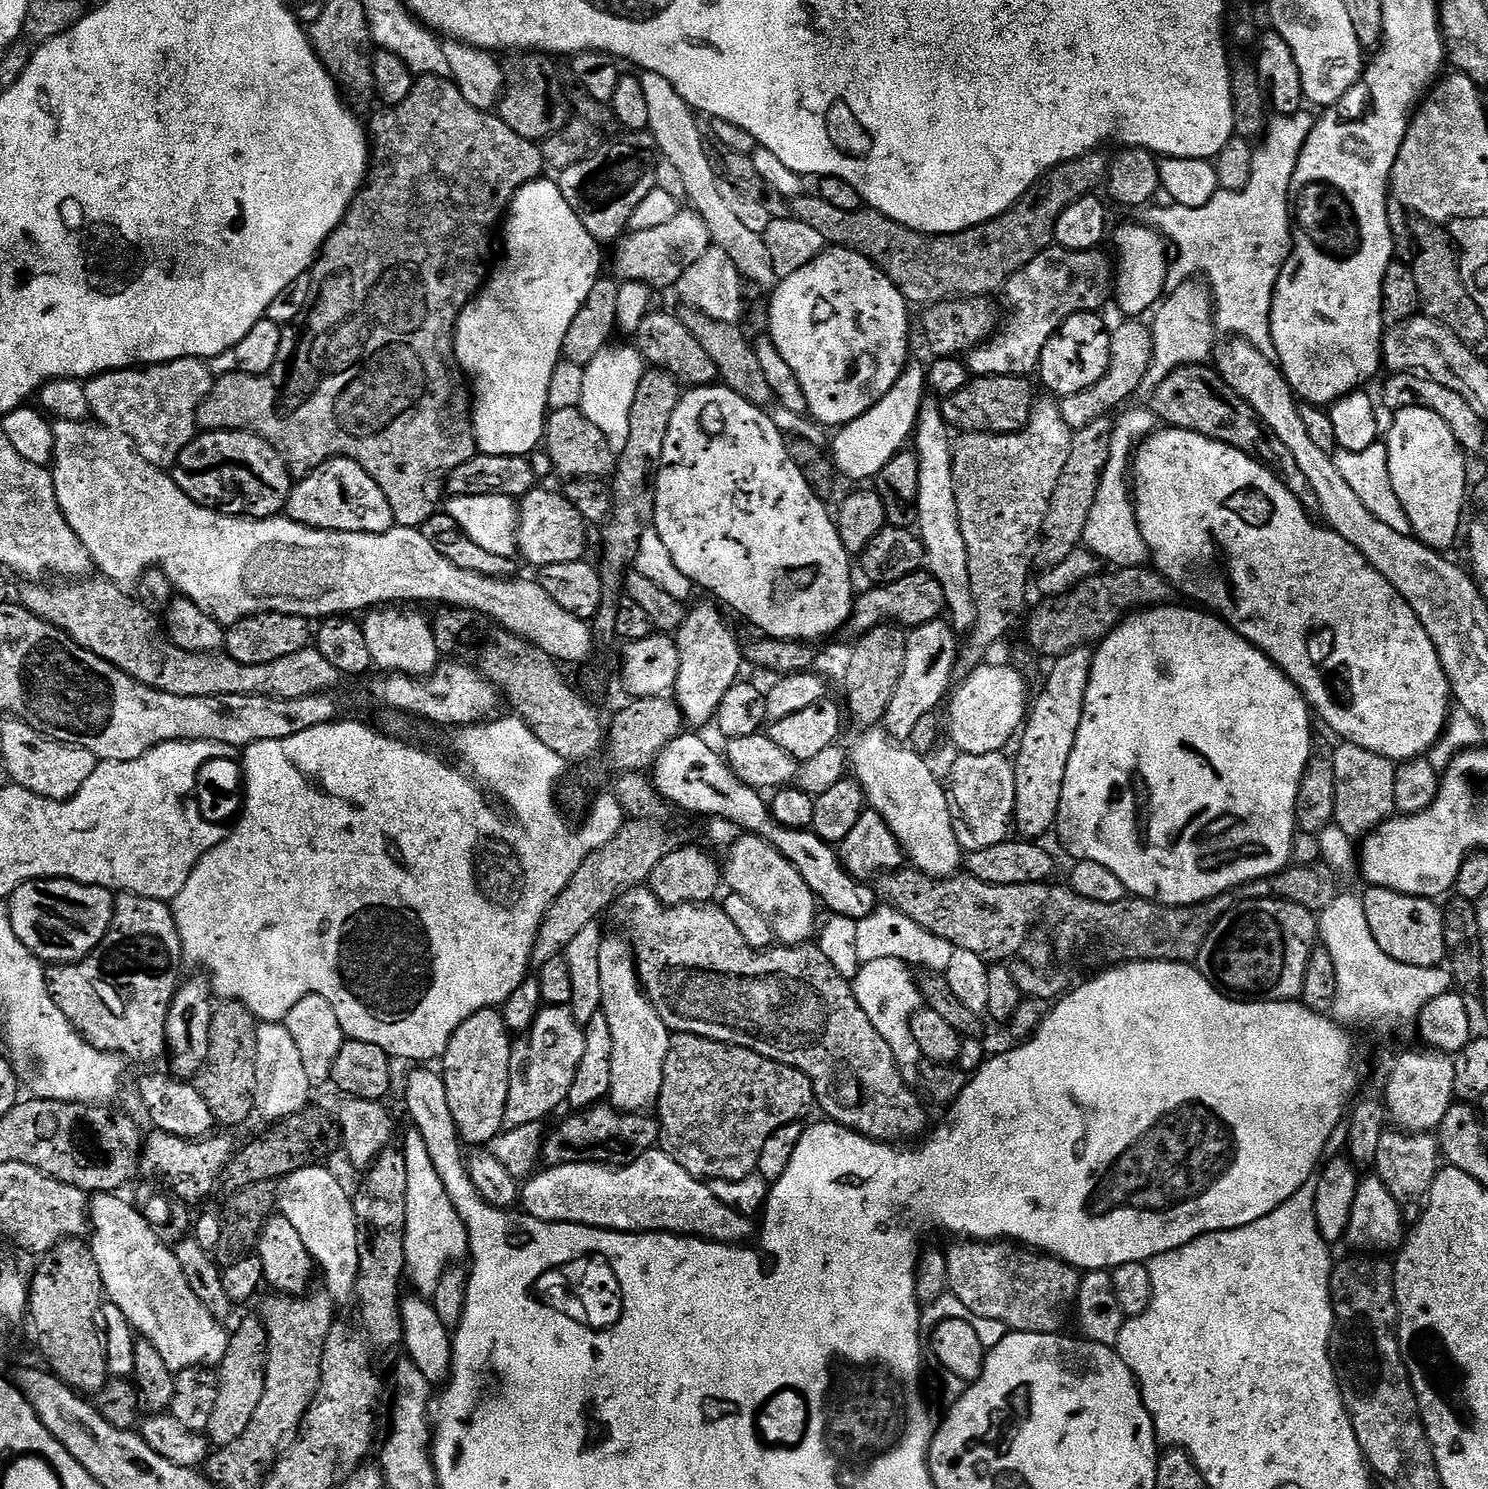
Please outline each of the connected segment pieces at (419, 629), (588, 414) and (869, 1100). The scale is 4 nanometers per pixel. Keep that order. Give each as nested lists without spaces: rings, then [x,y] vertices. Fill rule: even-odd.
[[[384,606],[379,610],[372,610],[363,617],[362,627],[366,634],[366,650],[370,650],[370,658],[377,669],[385,673],[400,672],[404,676],[427,676],[437,664],[441,663],[442,657],[438,646],[434,642],[434,628],[424,616],[416,612],[399,612],[399,607]]]
[[[609,346],[588,364],[584,365],[582,378],[582,402],[580,411],[608,440],[610,450],[619,453],[625,449],[629,437],[630,406],[634,403],[634,394],[646,371],[646,361],[635,346],[615,348]]]
[[[648,886],[627,889],[618,901],[619,908],[620,920],[624,923],[625,928],[623,931],[626,933],[626,939],[632,949],[632,954],[636,957],[636,972],[640,975],[640,984],[648,996],[648,1001],[654,1006],[654,1010],[658,1010],[658,1018],[662,1018],[662,1022],[666,1022],[669,1032],[673,1034],[685,1032],[686,1034],[717,1040],[723,1044],[742,1046],[746,1050],[754,1050],[754,1054],[762,1054],[774,1062],[794,1066],[798,1070],[802,1070],[814,1086],[816,1104],[828,1115],[825,1117],[831,1123],[853,1128],[856,1132],[870,1137],[872,1140],[892,1142],[897,1139],[895,1136],[917,1135],[916,1137],[919,1137],[929,1127],[928,1116],[924,1113],[923,1106],[920,1105],[921,1097],[902,1078],[886,1038],[882,1038],[882,1034],[878,1034],[878,1030],[874,1030],[874,1022],[870,1022],[866,1010],[862,1010],[862,1006],[858,1006],[858,998],[854,994],[850,980],[843,977],[830,964],[829,959],[822,954],[822,950],[815,943],[789,944],[762,949],[752,948],[746,942],[746,938],[742,938],[742,934],[738,934],[734,922],[730,922],[730,918],[726,918],[724,909],[719,903],[663,904],[653,894],[651,887]]]

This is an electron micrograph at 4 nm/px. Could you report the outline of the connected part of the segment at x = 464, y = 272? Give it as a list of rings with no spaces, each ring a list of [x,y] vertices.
[[[421,76],[417,79],[416,85],[410,90],[410,94],[406,94],[406,98],[402,102],[385,107],[384,112],[380,112],[372,120],[372,128],[370,124],[370,167],[364,182],[363,188],[356,193],[352,204],[348,208],[348,213],[342,218],[342,222],[330,234],[330,238],[320,248],[320,255],[316,257],[315,264],[310,269],[312,281],[310,282],[310,294],[308,295],[308,305],[302,310],[302,314],[298,314],[298,318],[294,318],[292,324],[287,325],[283,329],[284,337],[280,343],[278,350],[278,358],[274,362],[274,366],[267,372],[265,376],[251,376],[239,370],[228,372],[225,376],[217,376],[212,381],[212,389],[210,394],[206,394],[206,398],[202,402],[202,406],[198,406],[196,411],[196,427],[205,432],[254,432],[261,436],[266,442],[270,442],[270,446],[274,446],[274,450],[278,450],[278,454],[286,463],[288,463],[288,473],[293,478],[309,476],[312,471],[318,466],[322,466],[328,460],[335,460],[338,456],[344,456],[348,460],[358,462],[358,466],[362,466],[362,470],[366,470],[366,474],[370,474],[370,478],[374,478],[374,482],[378,482],[378,490],[382,490],[382,494],[386,494],[386,502],[390,502],[390,510],[394,510],[394,518],[396,519],[395,527],[397,528],[419,528],[423,526],[428,519],[435,516],[438,509],[441,507],[440,495],[444,496],[448,476],[456,467],[466,463],[477,452],[476,435],[472,429],[472,397],[470,395],[469,385],[466,383],[466,377],[456,361],[456,323],[460,317],[460,311],[464,309],[476,297],[476,293],[484,287],[485,280],[490,275],[490,260],[488,264],[488,251],[492,248],[492,235],[497,235],[498,225],[503,221],[508,205],[516,196],[516,191],[522,186],[526,186],[532,180],[541,179],[542,173],[545,171],[546,165],[544,162],[544,154],[541,145],[534,140],[522,138],[522,134],[514,134],[514,130],[510,130],[510,126],[506,126],[506,122],[502,122],[502,118],[498,114],[493,114],[491,111],[476,109],[462,96],[458,85],[453,79],[438,76]]]

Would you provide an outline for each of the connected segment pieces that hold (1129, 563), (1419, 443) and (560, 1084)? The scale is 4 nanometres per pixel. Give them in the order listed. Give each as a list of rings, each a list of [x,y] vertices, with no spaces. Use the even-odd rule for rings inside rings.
[[[1149,407],[1131,408],[1125,409],[1126,412],[1121,411],[1113,419],[1109,461],[1106,462],[1097,498],[1086,521],[1082,543],[1083,547],[1092,552],[1100,562],[1116,570],[1142,568],[1150,560],[1146,538],[1142,538],[1142,530],[1136,521],[1136,505],[1134,492],[1130,487],[1130,477],[1136,448],[1146,436],[1157,431],[1160,421]]]
[[[1422,406],[1397,408],[1392,420],[1392,425],[1387,426],[1386,445],[1388,447],[1388,462],[1391,485],[1399,501],[1405,508],[1409,519],[1411,535],[1422,541],[1427,548],[1448,550],[1456,540],[1456,535],[1461,535],[1460,519],[1464,516],[1464,495],[1469,495],[1470,480],[1468,484],[1468,464],[1466,453],[1460,443],[1454,438],[1454,430],[1434,410],[1426,410]]]
[[[566,1006],[543,1007],[528,1032],[512,1046],[510,1085],[503,1114],[505,1130],[528,1123],[542,1122],[560,1104],[567,1101],[570,1082],[574,1080],[585,1049],[584,1030]]]

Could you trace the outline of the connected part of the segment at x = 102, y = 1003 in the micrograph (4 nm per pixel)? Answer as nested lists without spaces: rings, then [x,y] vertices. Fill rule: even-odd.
[[[121,892],[112,905],[112,921],[98,946],[86,958],[73,964],[54,964],[44,969],[44,985],[50,998],[90,1046],[115,1052],[132,1060],[156,1060],[165,1055],[164,1030],[172,999],[178,987],[182,965],[180,935],[171,907],[165,901]]]

